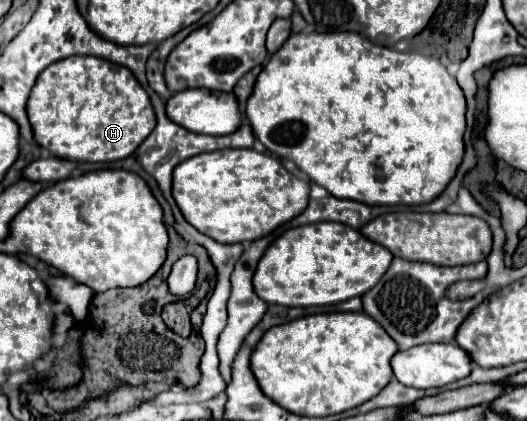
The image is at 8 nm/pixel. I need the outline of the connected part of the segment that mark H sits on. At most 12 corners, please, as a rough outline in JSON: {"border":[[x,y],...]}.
{"border":[[68,57],[28,99],[36,143],[130,157],[156,127],[126,67]]}

